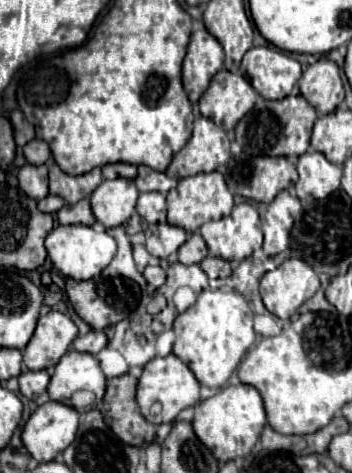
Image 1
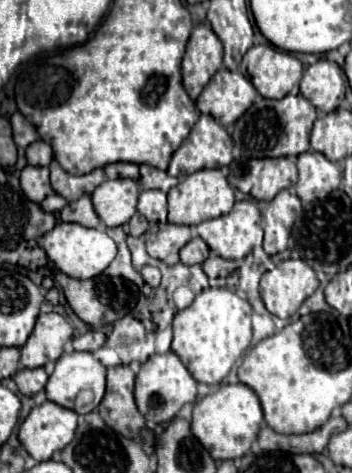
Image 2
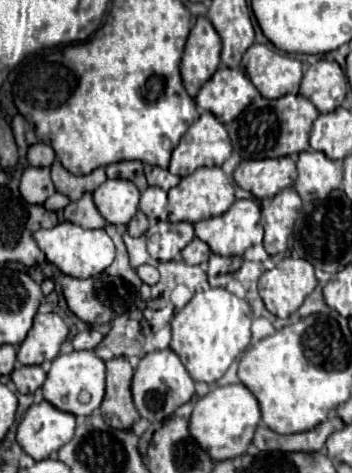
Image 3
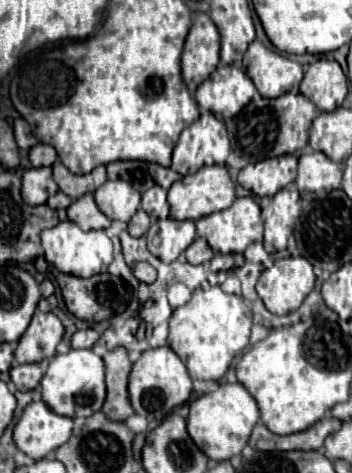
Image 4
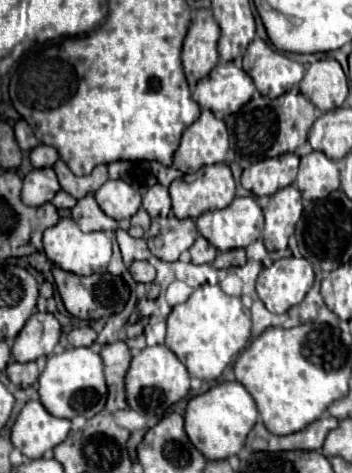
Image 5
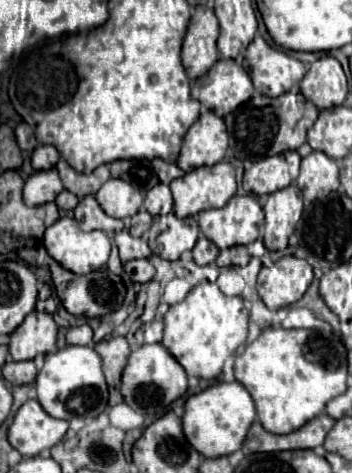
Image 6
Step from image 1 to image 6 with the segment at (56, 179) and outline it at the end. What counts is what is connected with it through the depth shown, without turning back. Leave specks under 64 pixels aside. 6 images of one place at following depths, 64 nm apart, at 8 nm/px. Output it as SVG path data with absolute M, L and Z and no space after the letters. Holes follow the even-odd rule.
M60 158L58 164L56 164L56 170L58 170L58 174L60 174L60 180L62 180L64 188L66 188L68 192L76 194L78 198L84 198L84 196L88 196L88 194L96 194L96 192L100 190L100 186L110 178L110 170L108 170L106 164L98 166L92 174L78 174L78 172L74 172L74 170L66 164L66 160Z

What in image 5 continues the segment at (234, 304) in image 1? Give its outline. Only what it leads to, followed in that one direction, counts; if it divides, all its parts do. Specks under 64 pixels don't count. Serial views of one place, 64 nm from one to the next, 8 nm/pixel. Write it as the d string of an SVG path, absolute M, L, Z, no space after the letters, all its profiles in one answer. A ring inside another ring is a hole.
M210 284L196 288L184 304L178 304L172 308L168 316L166 346L178 356L178 360L190 372L188 401L194 396L207 392L219 382L236 380L233 372L234 364L232 361L230 364L230 360L236 358L234 354L239 355L238 352L246 348L246 344L252 339L252 336L250 338L250 328L252 328L250 308L252 308L252 298L242 294L242 290L240 290L240 296L228 296L220 290L220 286L210 286ZM228 372L232 372L232 380L224 378ZM216 378L219 379L216 380Z

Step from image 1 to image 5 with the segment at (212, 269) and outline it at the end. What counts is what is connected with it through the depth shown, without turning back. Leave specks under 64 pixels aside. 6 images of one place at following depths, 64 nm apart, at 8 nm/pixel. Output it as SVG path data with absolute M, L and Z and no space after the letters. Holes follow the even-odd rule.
M242 248L220 252L212 262L214 268L236 268L236 266L244 266L244 264L246 264L246 252Z

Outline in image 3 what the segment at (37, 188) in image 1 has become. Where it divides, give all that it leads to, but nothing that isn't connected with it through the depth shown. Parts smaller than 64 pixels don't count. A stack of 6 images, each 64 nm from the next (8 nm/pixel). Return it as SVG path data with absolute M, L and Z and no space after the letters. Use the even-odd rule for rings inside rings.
M28 166L20 180L20 194L28 204L44 204L48 196L52 196L54 184L50 180L50 168L34 168Z

